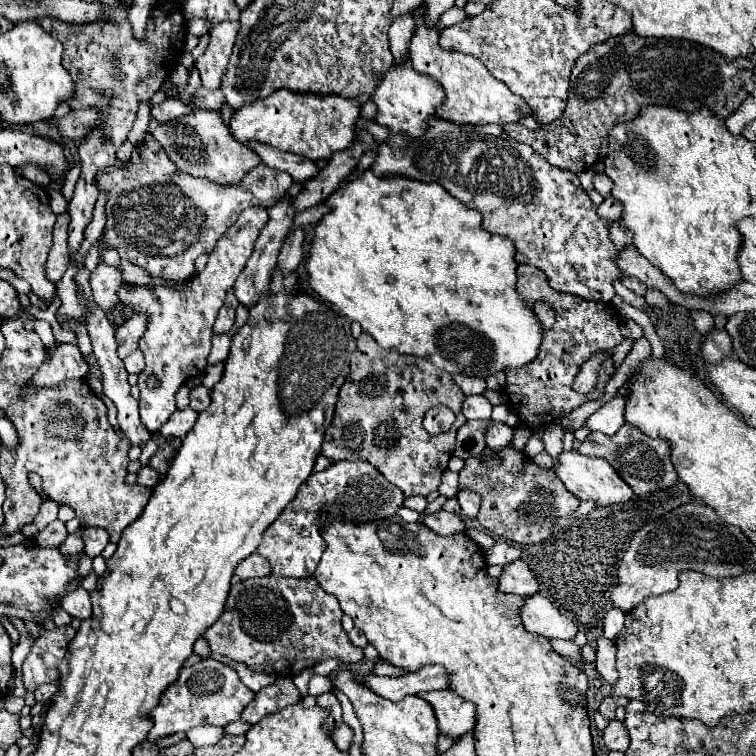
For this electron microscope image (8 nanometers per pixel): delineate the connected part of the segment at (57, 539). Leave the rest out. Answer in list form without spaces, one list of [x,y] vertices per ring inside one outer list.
[[[56,519],[36,535],[34,543],[36,543],[36,547],[42,547],[42,549],[44,547],[58,547],[66,537],[68,537],[68,531],[66,531],[64,523],[60,519]]]

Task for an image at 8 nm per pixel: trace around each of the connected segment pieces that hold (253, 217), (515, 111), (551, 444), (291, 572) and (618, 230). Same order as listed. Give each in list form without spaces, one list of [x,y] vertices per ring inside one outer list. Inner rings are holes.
[[[250,207],[240,215],[240,219],[222,235],[222,239],[216,243],[214,251],[210,253],[208,265],[202,273],[196,273],[192,281],[188,283],[186,291],[174,291],[170,287],[136,287],[134,291],[128,291],[124,285],[120,289],[120,301],[130,305],[136,313],[144,311],[148,315],[148,331],[140,339],[140,351],[146,357],[146,367],[138,375],[138,387],[140,387],[140,417],[142,423],[150,433],[156,433],[176,411],[174,393],[178,387],[194,375],[196,365],[206,367],[206,359],[210,353],[210,337],[212,337],[212,325],[216,321],[218,309],[224,305],[226,293],[232,289],[232,283],[244,269],[254,241],[258,239],[260,231],[266,225],[266,209],[264,207]],[[150,375],[156,375],[160,379],[160,385],[156,389],[146,387],[146,379]]]
[[[426,5],[416,7],[410,15],[416,21],[414,37],[410,43],[412,67],[416,67],[416,71],[420,71],[420,73],[428,73],[428,75],[436,77],[446,93],[444,103],[436,109],[438,117],[442,117],[446,121],[454,121],[454,123],[472,123],[472,125],[498,123],[498,125],[504,125],[504,123],[520,121],[522,115],[530,113],[530,107],[524,103],[524,99],[520,95],[512,93],[508,87],[504,87],[502,81],[494,79],[490,75],[490,71],[482,65],[480,59],[440,47],[438,39],[440,39],[442,27],[426,23]]]
[[[552,425],[552,427],[546,427],[544,429],[544,435],[542,435],[544,443],[546,443],[546,451],[556,459],[560,453],[562,453],[562,439],[564,439],[564,427],[560,425]]]
[[[336,461],[320,473],[312,473],[300,485],[292,503],[288,503],[280,517],[264,531],[258,553],[270,559],[276,577],[312,577],[326,545],[320,537],[320,525],[316,523],[320,509],[328,509],[330,517],[346,517],[354,523],[364,523],[392,517],[402,501],[404,493],[368,461]]]
[[[620,221],[618,223],[614,223],[612,227],[610,227],[610,241],[616,245],[616,249],[620,251],[620,249],[624,249],[626,245],[632,245],[632,233],[630,231],[624,231],[622,227],[620,227]]]

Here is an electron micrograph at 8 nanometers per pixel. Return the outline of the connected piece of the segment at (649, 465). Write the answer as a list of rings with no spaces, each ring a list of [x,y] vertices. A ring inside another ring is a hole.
[[[624,423],[622,429],[616,431],[614,435],[604,435],[604,433],[592,431],[586,437],[586,441],[582,441],[578,451],[588,455],[588,457],[606,459],[616,469],[616,473],[630,485],[630,489],[636,495],[644,495],[644,493],[650,493],[650,491],[656,491],[656,489],[672,487],[676,483],[676,479],[678,479],[676,469],[674,469],[674,465],[670,461],[672,447],[668,447],[668,443],[662,441],[662,439],[648,437],[644,431],[636,429],[630,423]]]

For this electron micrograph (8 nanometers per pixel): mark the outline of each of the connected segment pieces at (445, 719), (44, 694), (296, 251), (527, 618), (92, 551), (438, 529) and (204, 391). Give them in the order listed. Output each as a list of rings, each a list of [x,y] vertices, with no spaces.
[[[428,691],[424,697],[436,713],[438,729],[442,735],[458,741],[466,733],[474,733],[476,727],[476,707],[456,695],[454,691]]]
[[[54,683],[52,685],[40,685],[38,691],[34,693],[34,697],[36,697],[38,703],[48,703],[54,693],[56,693],[56,685]]]
[[[298,229],[286,237],[286,241],[280,249],[280,255],[278,255],[278,269],[284,275],[290,275],[292,271],[296,271],[298,263],[302,261],[302,241],[304,241],[302,229]]]
[[[540,593],[524,597],[524,605],[520,607],[520,617],[526,631],[542,635],[546,639],[572,639],[578,631],[572,619],[562,615],[550,599]]]
[[[84,527],[82,531],[82,541],[84,541],[84,553],[88,557],[96,557],[104,551],[104,547],[108,545],[108,533],[100,527]]]
[[[438,509],[434,513],[424,513],[422,515],[422,523],[428,529],[432,529],[434,533],[438,533],[438,535],[450,535],[450,533],[456,533],[456,531],[464,531],[466,529],[464,521],[458,515],[448,513],[444,509]]]
[[[198,385],[198,387],[194,387],[192,391],[190,391],[190,407],[194,409],[194,411],[204,411],[204,409],[208,409],[208,405],[210,405],[212,401],[210,401],[210,389],[208,387],[204,387],[204,385]]]

